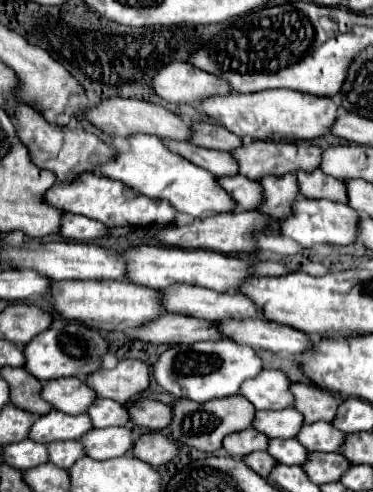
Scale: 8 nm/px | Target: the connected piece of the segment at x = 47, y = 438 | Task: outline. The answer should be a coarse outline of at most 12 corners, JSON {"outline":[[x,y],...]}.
{"outline":[[53,409],[33,423],[29,439],[47,445],[81,439],[93,423],[87,413]]}

